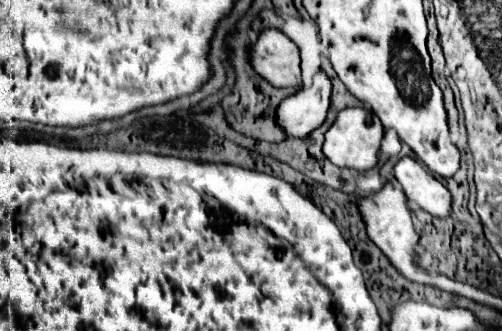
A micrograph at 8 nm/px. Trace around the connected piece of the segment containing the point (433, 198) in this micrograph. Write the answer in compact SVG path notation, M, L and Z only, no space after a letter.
M406 156L394 166L394 176L402 184L406 198L428 214L436 218L448 218L452 214L450 190L436 180L422 162Z

